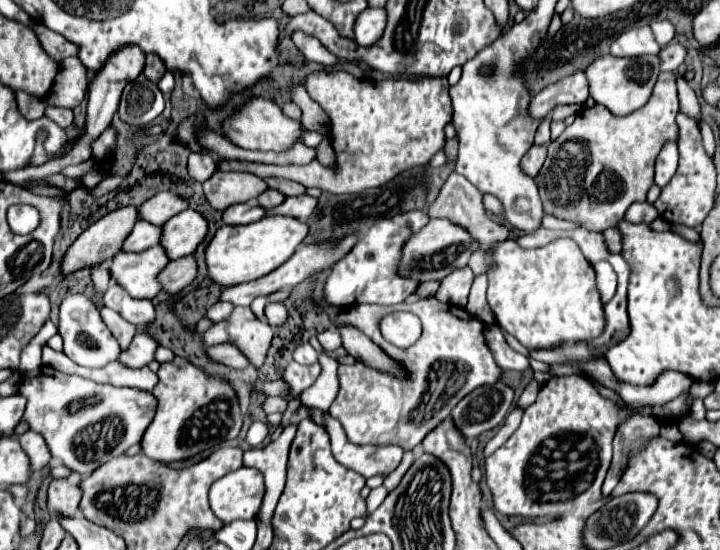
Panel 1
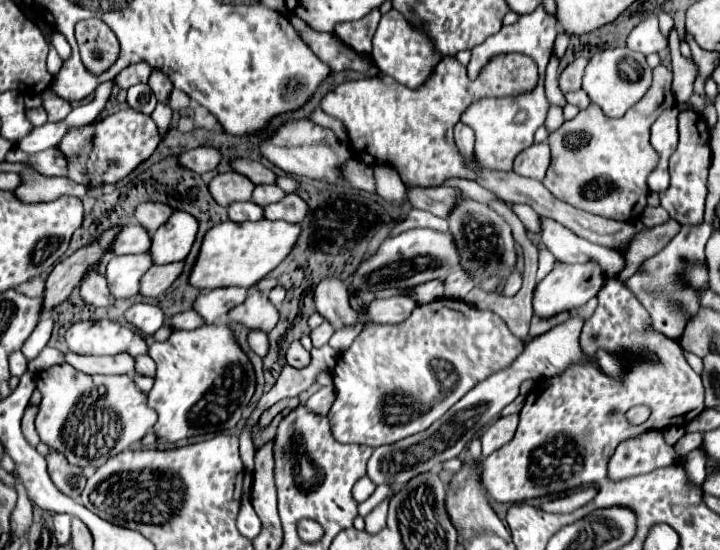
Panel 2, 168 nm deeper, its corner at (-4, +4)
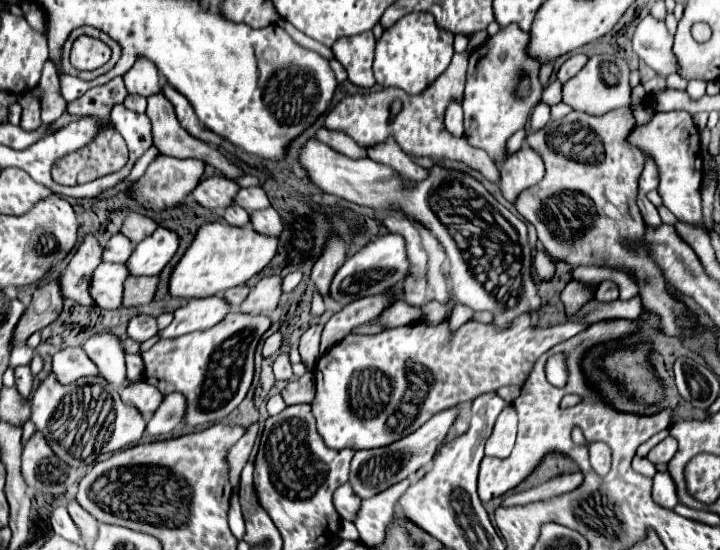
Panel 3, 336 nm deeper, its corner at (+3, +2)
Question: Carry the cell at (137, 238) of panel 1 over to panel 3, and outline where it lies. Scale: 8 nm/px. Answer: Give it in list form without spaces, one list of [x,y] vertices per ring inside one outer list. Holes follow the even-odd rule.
[[[116,233],[104,247],[104,253],[102,253],[102,261],[106,263],[126,263],[128,257],[132,255],[134,251],[134,245],[128,243],[128,239],[120,233]]]

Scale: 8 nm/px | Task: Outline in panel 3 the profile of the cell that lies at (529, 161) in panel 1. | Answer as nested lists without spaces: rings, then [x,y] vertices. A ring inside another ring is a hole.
[[[524,143],[520,151],[504,159],[500,167],[500,191],[506,201],[514,203],[524,189],[536,185],[542,177],[544,161],[536,151],[532,151],[532,147]]]

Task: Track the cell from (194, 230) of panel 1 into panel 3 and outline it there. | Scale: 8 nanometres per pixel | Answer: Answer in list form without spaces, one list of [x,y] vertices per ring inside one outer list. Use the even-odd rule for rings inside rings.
[[[158,227],[148,239],[134,247],[126,267],[130,275],[158,275],[178,249],[178,235]]]

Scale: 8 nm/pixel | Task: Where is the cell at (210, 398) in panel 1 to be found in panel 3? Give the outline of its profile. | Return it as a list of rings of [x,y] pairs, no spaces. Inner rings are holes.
[[[228,313],[218,325],[206,331],[194,331],[178,339],[160,339],[142,353],[146,365],[144,379],[158,387],[162,395],[172,391],[186,395],[188,425],[214,425],[246,397],[254,377],[254,353],[270,325],[272,319],[268,315]]]

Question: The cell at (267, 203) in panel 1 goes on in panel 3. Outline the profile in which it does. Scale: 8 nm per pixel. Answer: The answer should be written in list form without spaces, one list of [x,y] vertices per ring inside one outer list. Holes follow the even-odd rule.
[[[246,187],[246,189],[240,189],[234,197],[234,203],[240,205],[242,209],[246,209],[248,213],[256,211],[256,209],[266,209],[270,203],[268,203],[268,197],[266,193],[260,189],[260,187]]]

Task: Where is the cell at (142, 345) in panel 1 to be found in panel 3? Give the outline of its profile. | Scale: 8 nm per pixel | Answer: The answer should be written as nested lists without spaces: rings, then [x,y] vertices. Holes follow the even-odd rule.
[[[66,347],[54,355],[52,373],[56,375],[58,383],[72,383],[80,377],[96,375],[98,369],[82,347]]]

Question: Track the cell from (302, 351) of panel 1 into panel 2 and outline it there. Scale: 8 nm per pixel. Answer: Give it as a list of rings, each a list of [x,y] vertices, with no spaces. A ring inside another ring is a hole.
[[[293,341],[285,357],[287,357],[287,363],[295,367],[307,367],[311,363],[311,353],[301,345],[301,341]]]

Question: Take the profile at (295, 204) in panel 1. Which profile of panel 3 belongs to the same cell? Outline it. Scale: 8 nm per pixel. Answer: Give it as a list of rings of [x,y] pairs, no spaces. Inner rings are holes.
[[[272,207],[262,209],[262,211],[254,211],[250,215],[250,225],[254,231],[268,235],[268,237],[278,237],[282,231],[282,219]]]

